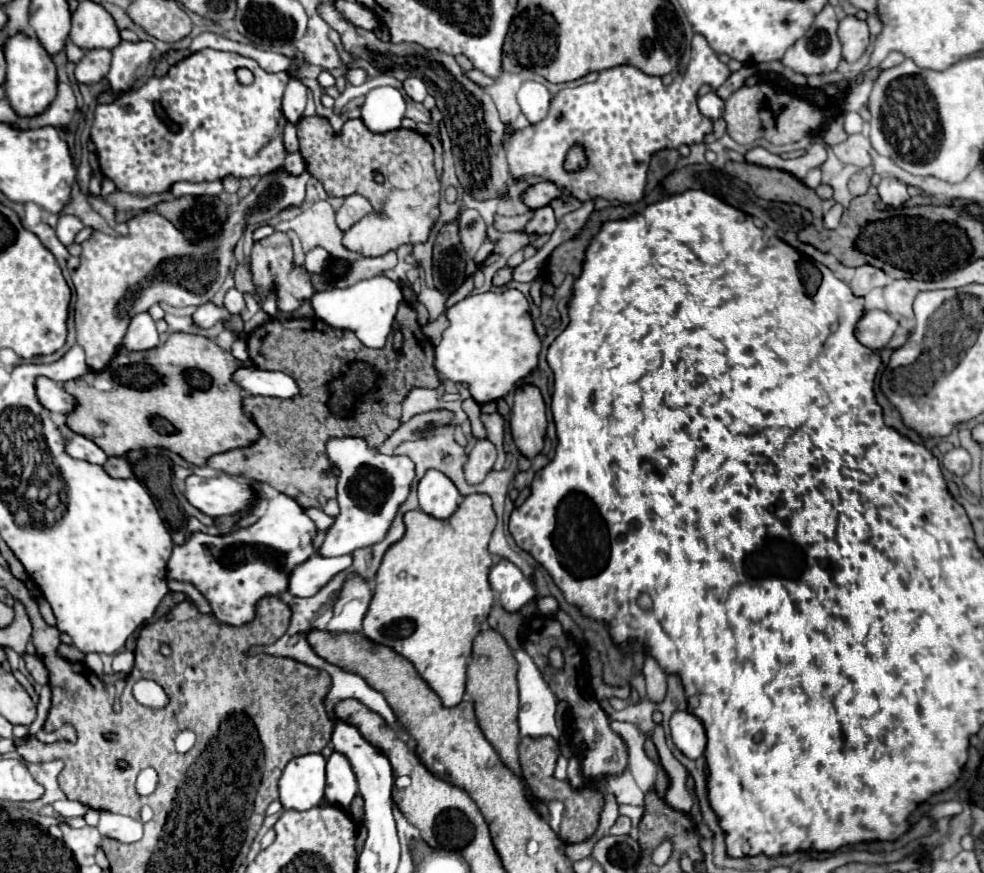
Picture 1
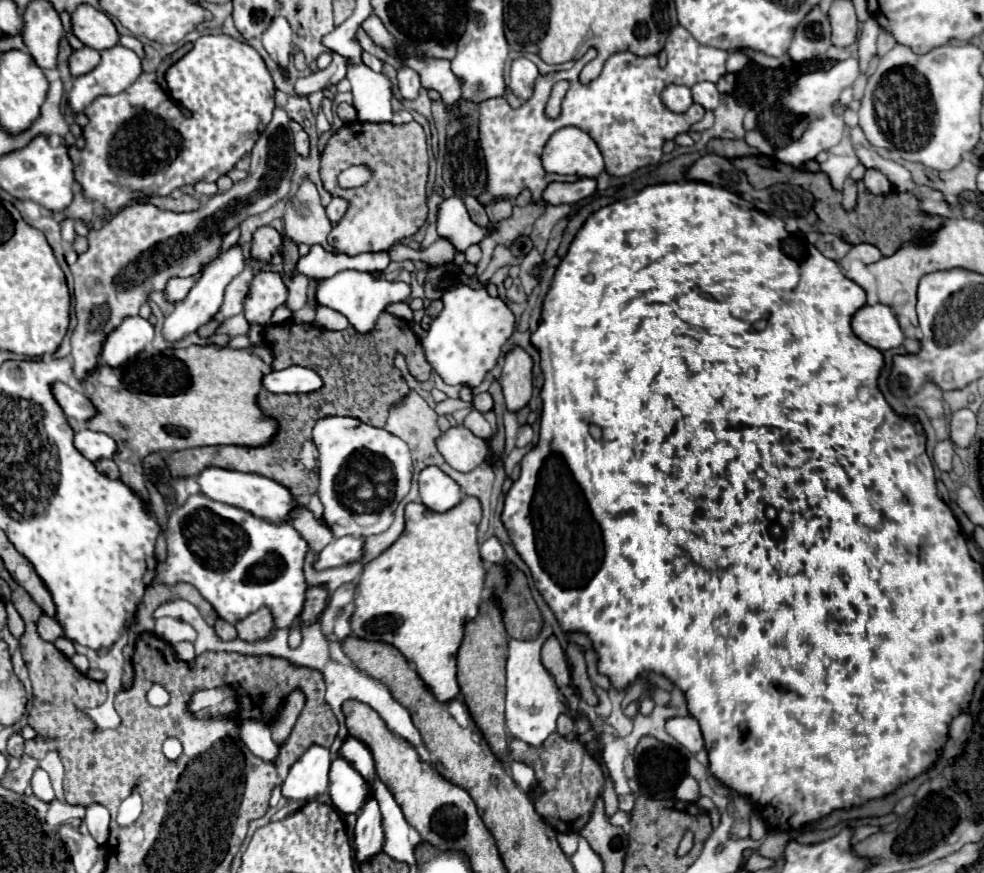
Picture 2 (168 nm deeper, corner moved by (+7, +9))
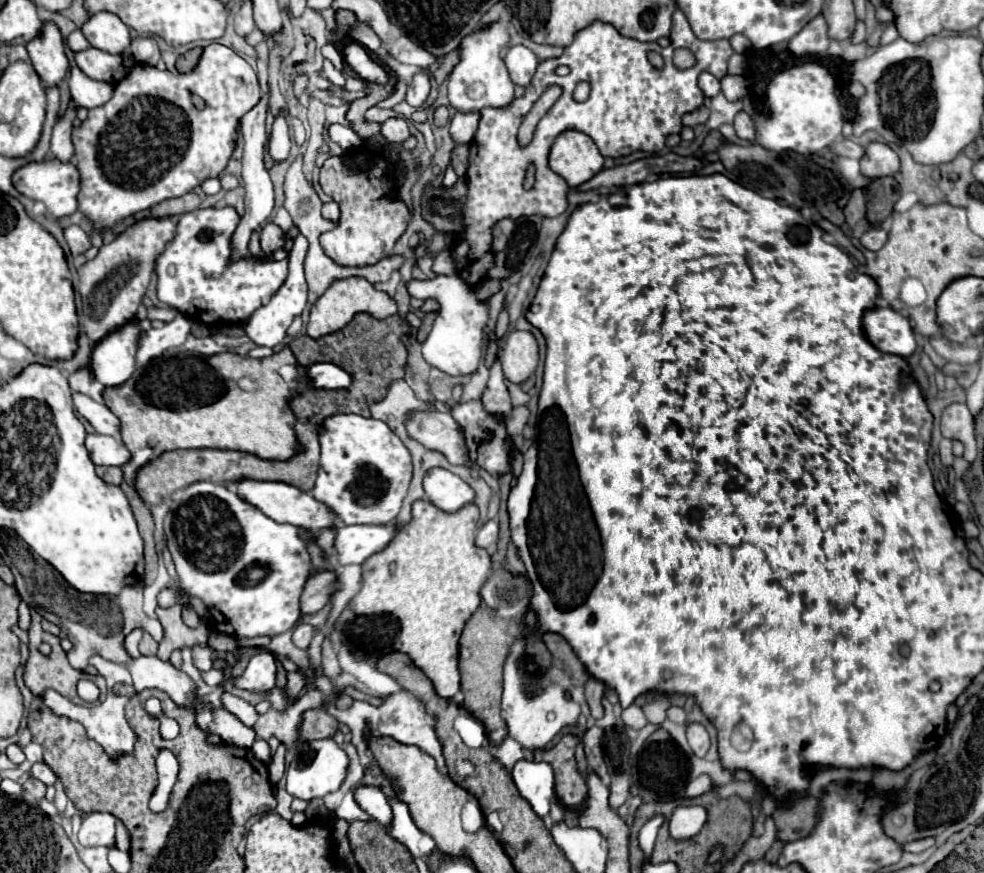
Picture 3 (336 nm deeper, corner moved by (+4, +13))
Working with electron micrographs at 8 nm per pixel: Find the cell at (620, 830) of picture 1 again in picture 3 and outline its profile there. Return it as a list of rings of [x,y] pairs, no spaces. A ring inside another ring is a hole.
[[[635,796],[635,798],[629,798],[619,810],[617,810],[617,814],[621,816],[621,818],[625,818],[625,816],[629,816],[629,814],[635,814],[635,810],[639,808],[639,804],[641,804],[643,800],[639,798],[639,796]]]

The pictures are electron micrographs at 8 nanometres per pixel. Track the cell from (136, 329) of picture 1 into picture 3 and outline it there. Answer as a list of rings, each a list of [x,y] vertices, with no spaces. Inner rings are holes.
[[[131,320],[103,338],[91,354],[93,376],[103,386],[119,386],[135,372],[135,356],[141,334],[151,328],[149,320]]]

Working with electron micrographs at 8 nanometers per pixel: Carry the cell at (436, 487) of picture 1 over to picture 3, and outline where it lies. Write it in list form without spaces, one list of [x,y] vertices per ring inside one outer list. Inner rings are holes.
[[[431,468],[423,480],[423,488],[429,502],[445,512],[455,512],[475,498],[471,486],[445,468]]]

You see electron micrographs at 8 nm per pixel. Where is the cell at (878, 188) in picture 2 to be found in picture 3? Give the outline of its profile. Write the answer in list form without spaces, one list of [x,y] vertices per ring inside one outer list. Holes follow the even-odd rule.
[[[873,142],[867,146],[865,156],[861,158],[861,172],[867,178],[883,178],[899,170],[899,156],[887,146]]]

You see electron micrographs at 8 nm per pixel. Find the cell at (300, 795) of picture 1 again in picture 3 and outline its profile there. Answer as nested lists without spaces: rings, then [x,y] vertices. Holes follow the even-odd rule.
[[[323,738],[323,740],[313,740],[297,752],[293,762],[287,768],[287,792],[295,798],[301,800],[313,800],[313,798],[323,798],[325,794],[337,790],[341,782],[345,780],[347,772],[347,754],[337,746],[333,738]]]

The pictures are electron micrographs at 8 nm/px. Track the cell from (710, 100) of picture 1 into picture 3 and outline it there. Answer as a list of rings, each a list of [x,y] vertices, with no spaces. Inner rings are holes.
[[[701,72],[701,76],[699,76],[699,88],[703,90],[703,94],[707,98],[713,98],[713,96],[717,96],[721,92],[719,80],[713,74],[709,74],[709,72]]]

